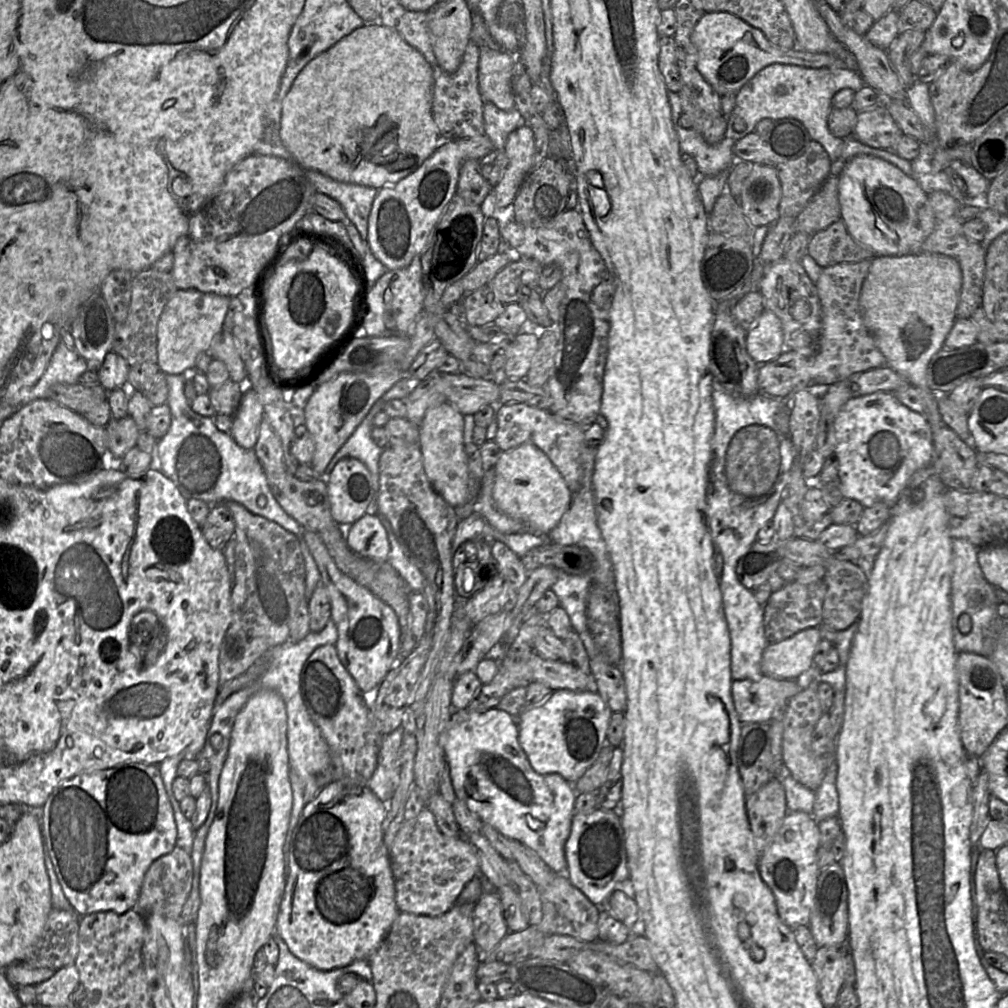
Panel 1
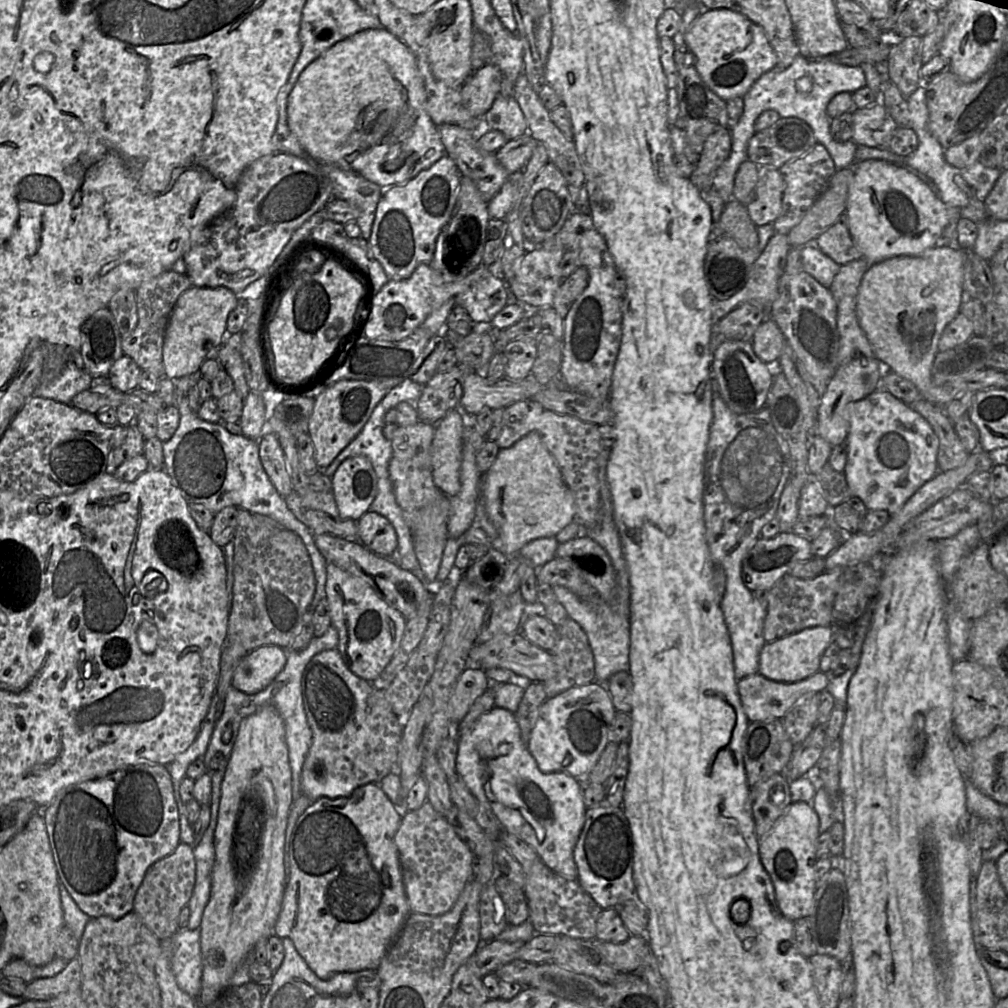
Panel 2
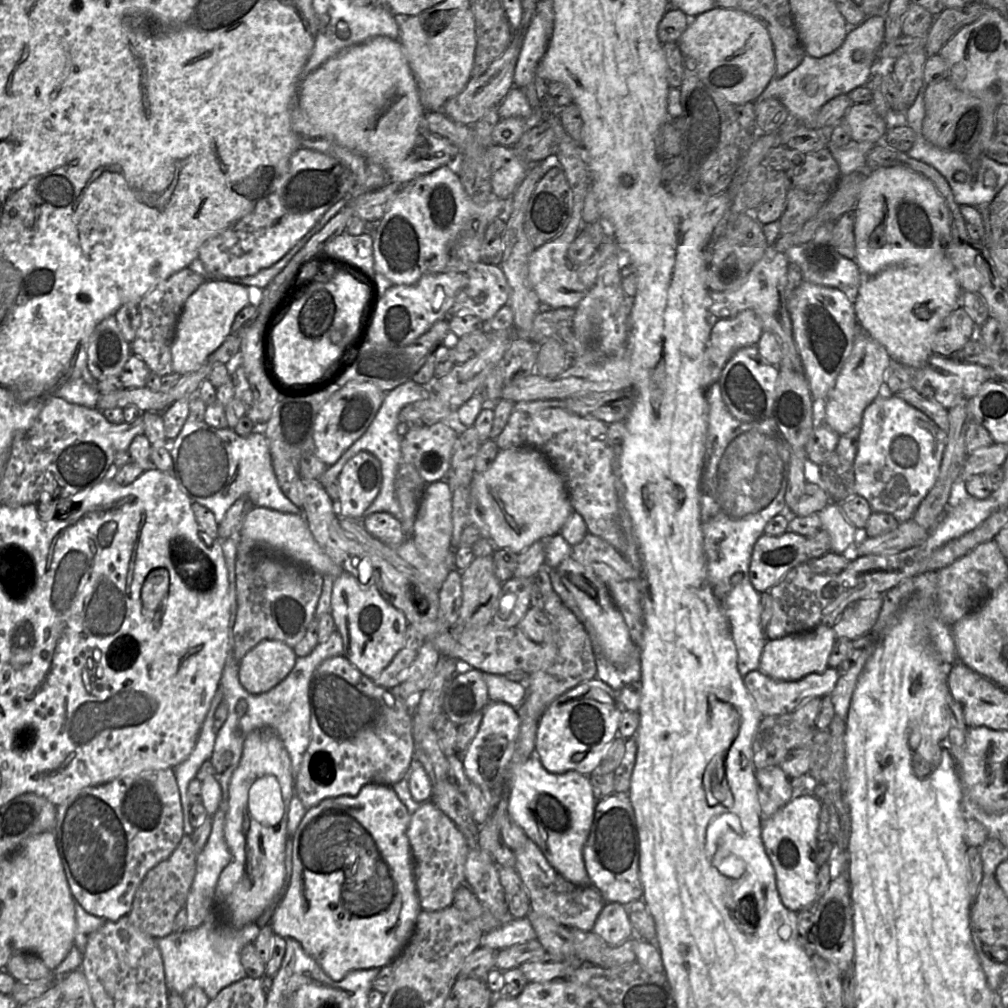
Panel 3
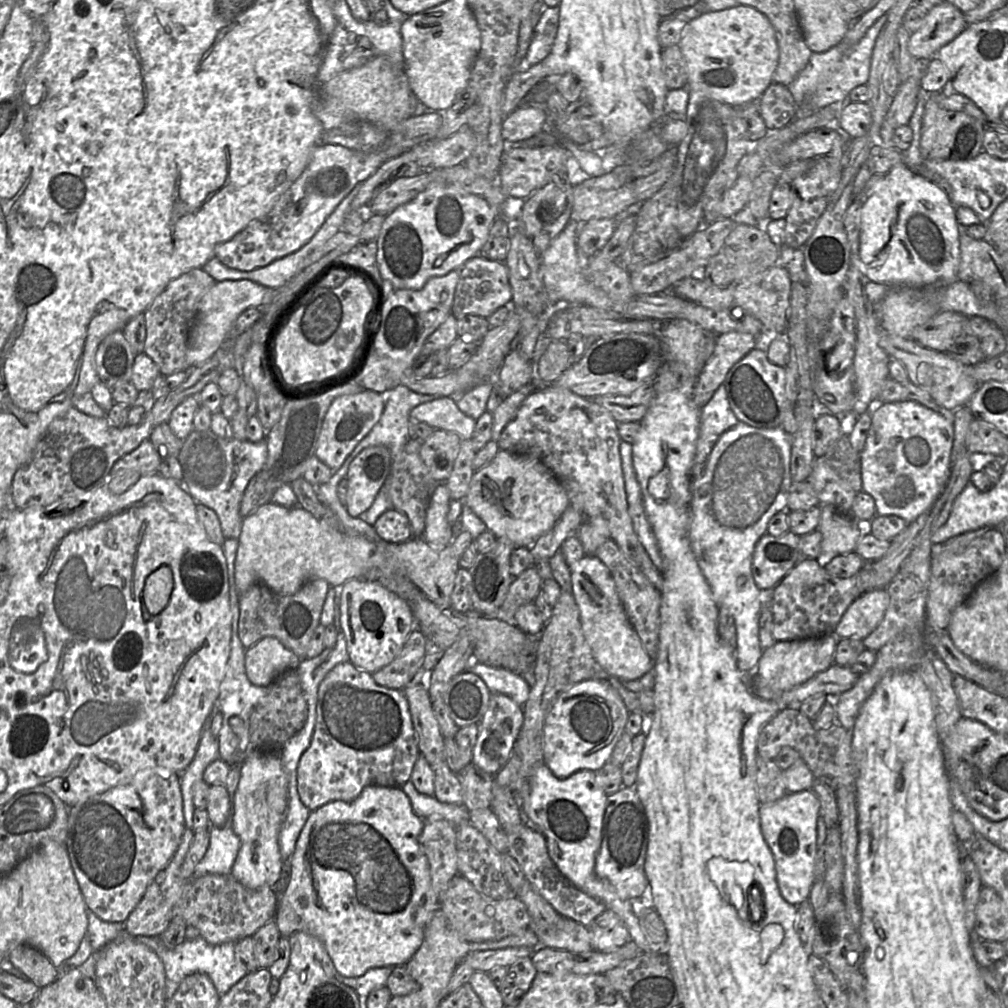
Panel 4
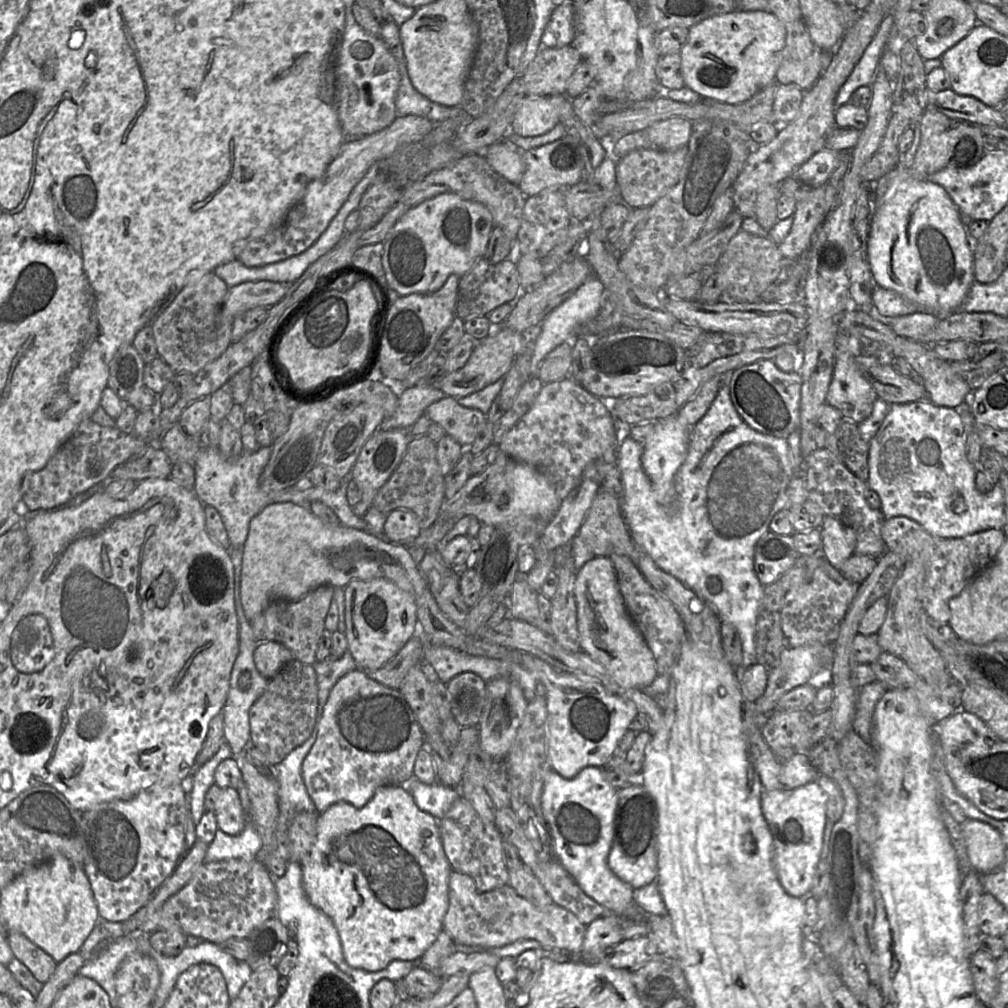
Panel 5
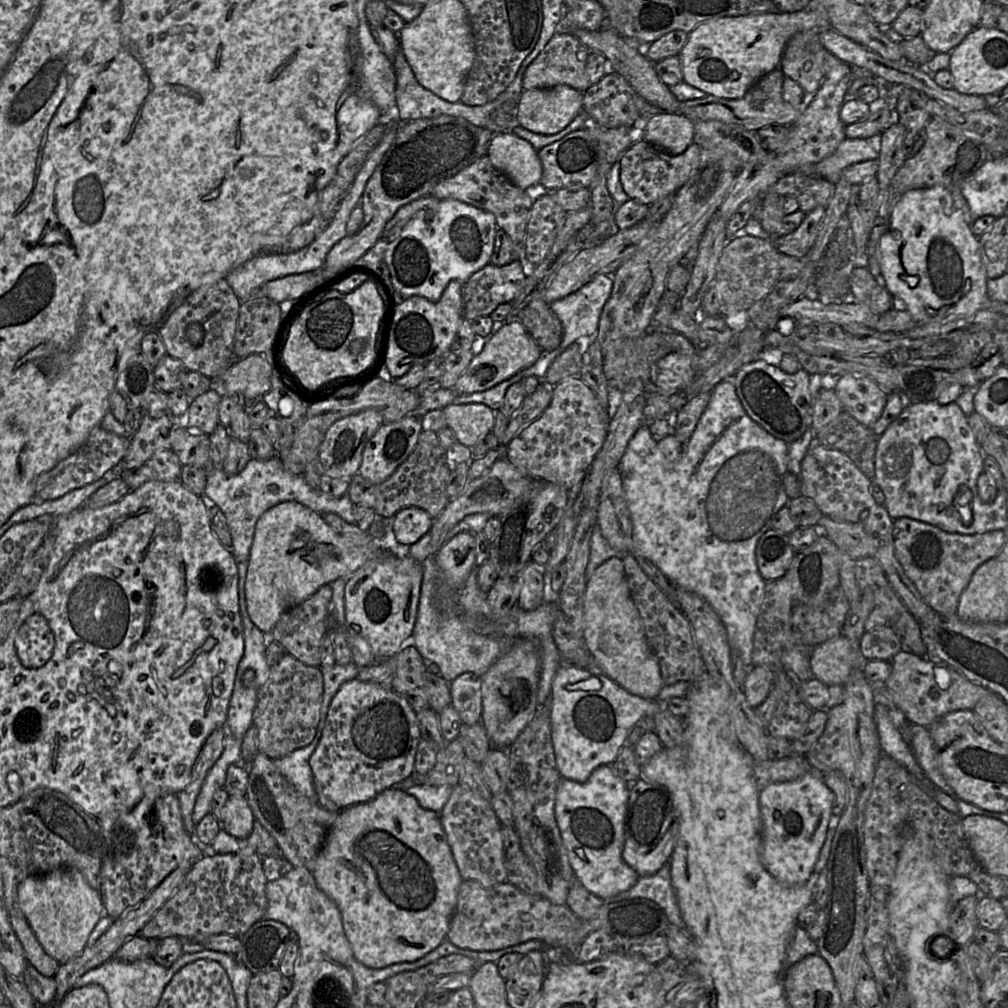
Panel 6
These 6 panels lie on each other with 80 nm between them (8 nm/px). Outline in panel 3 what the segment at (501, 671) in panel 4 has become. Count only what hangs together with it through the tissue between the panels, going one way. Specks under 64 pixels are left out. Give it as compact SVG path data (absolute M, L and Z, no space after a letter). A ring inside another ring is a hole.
M483 673L492 702L504 702L517 709L527 696L525 682L509 680L505 675Z

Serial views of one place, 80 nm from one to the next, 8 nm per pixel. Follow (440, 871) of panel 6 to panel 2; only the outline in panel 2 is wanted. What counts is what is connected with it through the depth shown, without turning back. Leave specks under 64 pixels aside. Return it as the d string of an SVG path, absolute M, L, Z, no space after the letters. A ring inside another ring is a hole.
M378 783L340 798L319 798L298 818L290 841L290 876L273 934L290 938L310 969L322 979L340 972L377 970L411 914L394 838L403 816Z

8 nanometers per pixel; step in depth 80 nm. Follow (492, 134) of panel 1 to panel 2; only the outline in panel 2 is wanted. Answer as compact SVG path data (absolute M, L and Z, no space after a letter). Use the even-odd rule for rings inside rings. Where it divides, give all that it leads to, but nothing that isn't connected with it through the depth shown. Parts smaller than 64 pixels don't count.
M497 96L491 108L482 117L482 128L483 131L502 132L507 141L514 140L528 132L527 121L513 96Z

